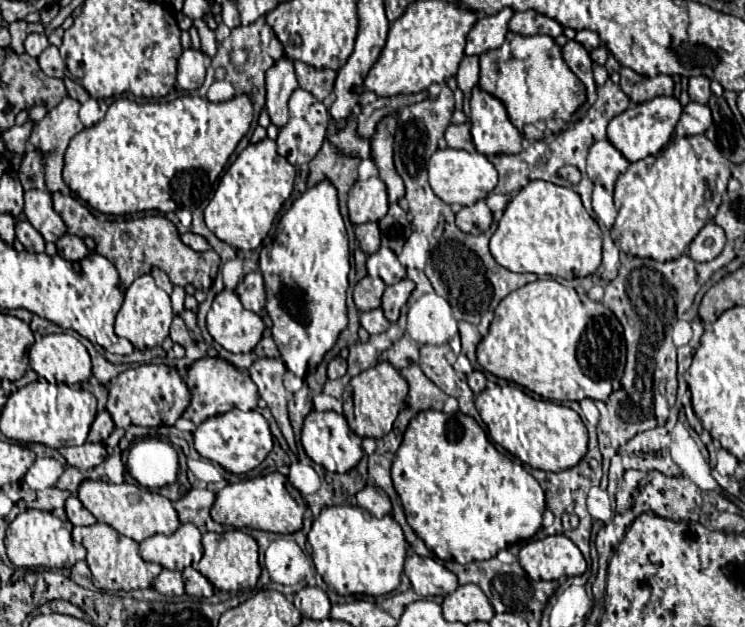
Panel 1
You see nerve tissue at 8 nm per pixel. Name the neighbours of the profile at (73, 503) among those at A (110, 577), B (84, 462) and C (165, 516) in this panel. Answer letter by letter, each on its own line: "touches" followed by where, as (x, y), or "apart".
A: touches (83, 525)
B: apart
C: touches (86, 507)

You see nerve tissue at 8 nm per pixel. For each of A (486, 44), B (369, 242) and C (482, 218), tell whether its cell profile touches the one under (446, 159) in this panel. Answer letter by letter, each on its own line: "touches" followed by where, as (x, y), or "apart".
A: apart
B: apart
C: touches (473, 203)

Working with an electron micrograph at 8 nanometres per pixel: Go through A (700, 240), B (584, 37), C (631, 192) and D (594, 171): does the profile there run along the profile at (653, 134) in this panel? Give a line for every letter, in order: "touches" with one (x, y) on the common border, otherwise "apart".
A: apart
B: apart
C: touches (656, 154)
D: touches (618, 150)

